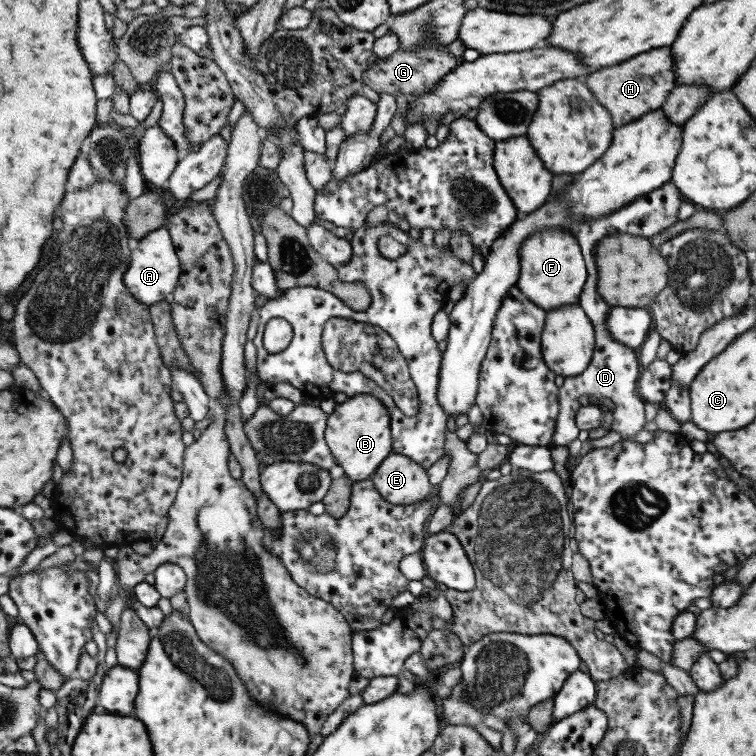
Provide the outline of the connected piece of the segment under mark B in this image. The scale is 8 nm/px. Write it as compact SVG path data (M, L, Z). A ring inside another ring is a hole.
M354 394L347 396L347 400L336 403L331 416L326 417L326 427L324 430L324 441L328 446L330 454L336 462L343 468L344 476L351 481L369 479L375 472L379 463L391 453L391 435L389 426L389 413L387 409L374 396L370 394Z

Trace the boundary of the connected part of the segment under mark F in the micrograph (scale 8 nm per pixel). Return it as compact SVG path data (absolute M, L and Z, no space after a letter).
M547 227L528 234L517 253L519 274L516 287L528 301L544 311L566 304L578 304L579 293L586 279L586 268L574 235Z

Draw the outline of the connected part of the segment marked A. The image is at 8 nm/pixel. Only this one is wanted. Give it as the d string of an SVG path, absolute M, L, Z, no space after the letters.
M161 226L132 243L127 270L123 273L123 284L137 302L150 306L169 297L175 290L179 273L180 264L173 243L166 227Z

